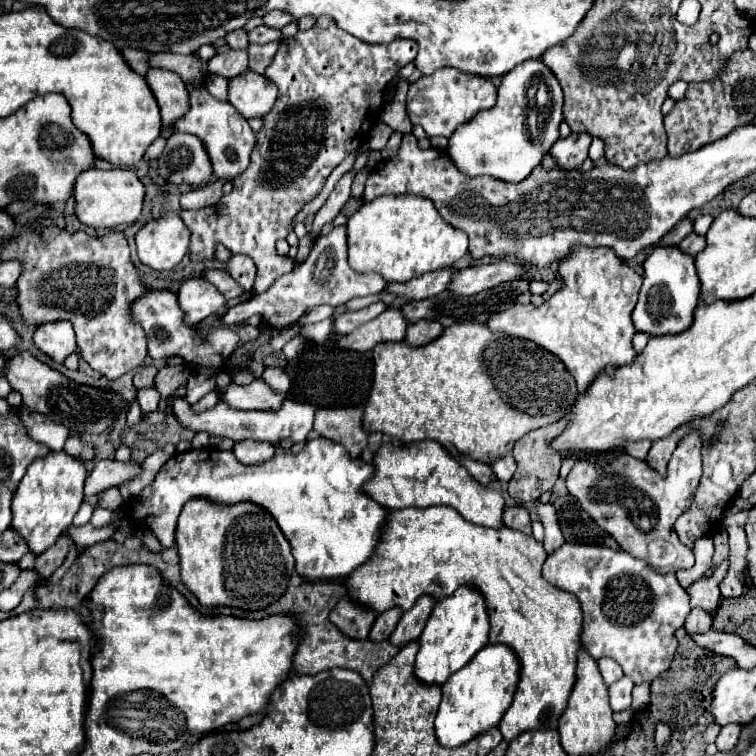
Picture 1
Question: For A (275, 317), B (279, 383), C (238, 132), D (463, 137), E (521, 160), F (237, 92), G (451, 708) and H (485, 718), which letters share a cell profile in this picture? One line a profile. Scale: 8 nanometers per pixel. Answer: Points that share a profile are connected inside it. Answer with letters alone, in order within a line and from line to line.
A
B
C
D E
F
G H

